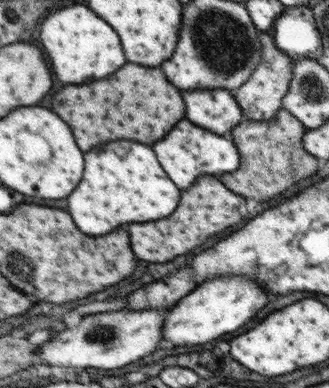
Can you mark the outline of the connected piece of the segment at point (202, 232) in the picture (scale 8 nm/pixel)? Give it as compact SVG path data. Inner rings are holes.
M202 175L200 179L196 179L196 183L190 189L182 191L178 209L168 219L154 223L156 231L152 231L152 227L148 227L148 223L130 223L128 225L132 251L138 259L152 261L152 263L166 263L166 261L172 261L174 257L184 255L190 249L202 245L208 237L220 233L222 229L228 229L228 227L240 223L240 219L244 219L246 213L248 213L246 201L240 195L228 191L216 177Z

